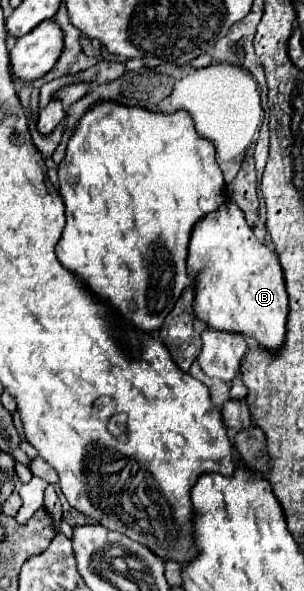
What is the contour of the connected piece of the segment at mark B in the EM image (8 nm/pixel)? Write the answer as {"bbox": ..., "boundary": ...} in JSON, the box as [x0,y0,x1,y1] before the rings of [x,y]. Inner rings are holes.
{"bbox":[188,203,288,351],"boundary":[[[222,203],[194,225],[188,247],[188,275],[194,279],[194,313],[208,327],[252,335],[270,351],[282,347],[288,315],[284,271],[274,247],[256,239],[236,203]]]}

